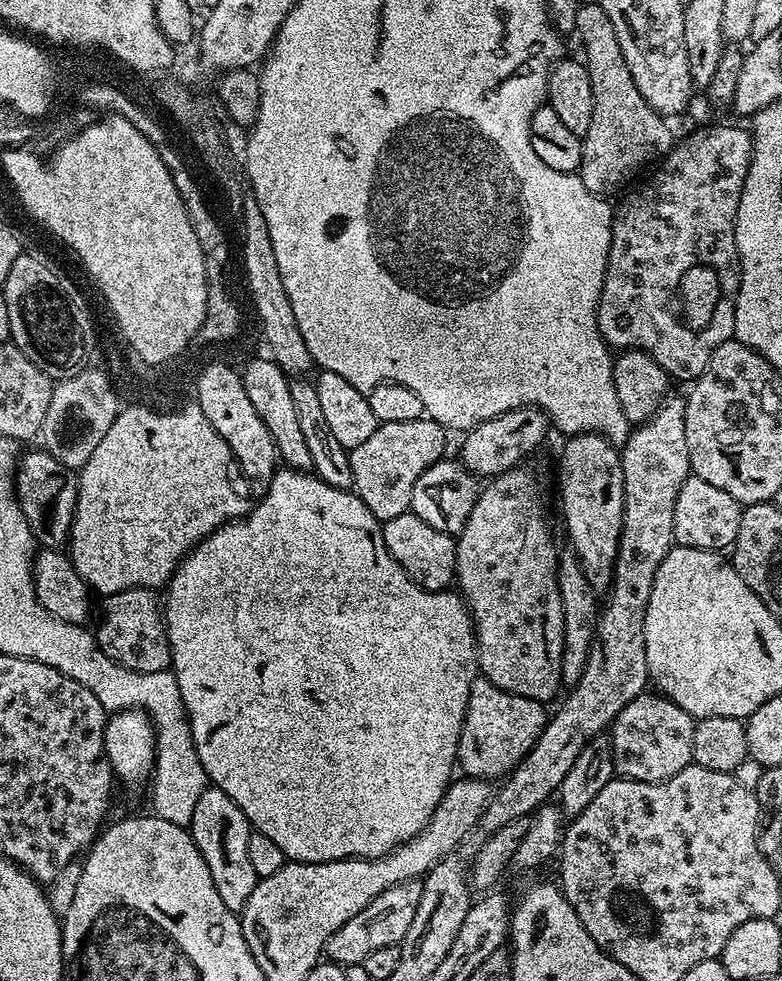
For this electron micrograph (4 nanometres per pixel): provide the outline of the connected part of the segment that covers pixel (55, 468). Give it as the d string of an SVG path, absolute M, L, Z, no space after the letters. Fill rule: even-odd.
M37 450L19 457L14 473L16 477L16 500L32 531L32 538L40 548L63 549L72 534L76 513L76 486L78 476L73 469L62 466L58 458Z

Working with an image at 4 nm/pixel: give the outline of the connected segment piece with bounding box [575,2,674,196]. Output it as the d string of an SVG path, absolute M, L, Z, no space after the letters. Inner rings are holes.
M598 2L581 3L578 17L575 18L575 35L583 44L585 54L584 65L589 72L593 94L592 122L581 144L583 146L582 162L578 169L578 175L583 185L592 193L602 196L626 181L638 168L644 164L661 159L670 152L674 146L672 132L665 117L656 112L644 98L638 93L638 86L634 84L634 78L630 75L629 67L622 55L622 48L618 45L618 38L611 25L610 18Z

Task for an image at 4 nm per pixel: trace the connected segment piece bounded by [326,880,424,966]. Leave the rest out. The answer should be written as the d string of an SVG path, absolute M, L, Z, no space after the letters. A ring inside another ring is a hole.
M407 880L398 886L390 886L374 898L366 910L358 910L350 922L338 926L328 939L326 956L331 963L338 965L363 964L370 955L370 950L378 950L382 946L400 944L406 938L406 930L410 930L410 922L414 922L414 910L418 910L418 902L422 898L423 883L420 880Z

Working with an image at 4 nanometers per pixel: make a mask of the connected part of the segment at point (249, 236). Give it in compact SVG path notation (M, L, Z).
M251 194L243 197L243 220L242 262L244 260L244 276L248 279L247 295L257 307L258 328L264 331L264 340L269 348L267 351L283 372L308 374L308 371L313 371L314 368L312 355L310 350L306 350L306 342L302 342L302 330L298 330L294 310L290 310L290 298L286 298L286 286L282 286L282 274L278 274L274 246L270 246L270 230L266 226L266 218L262 218L262 206L258 206L256 197Z

